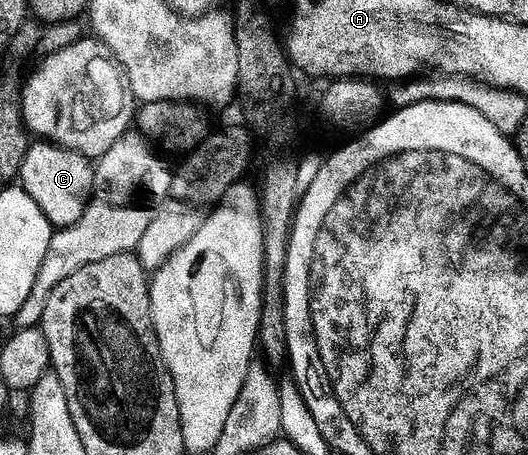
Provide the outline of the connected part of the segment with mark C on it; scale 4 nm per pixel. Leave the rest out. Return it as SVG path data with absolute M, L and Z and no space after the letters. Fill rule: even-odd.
M34 142L24 158L20 184L59 230L72 227L82 218L87 197L94 191L94 173L95 165L79 152L71 152L49 142Z

